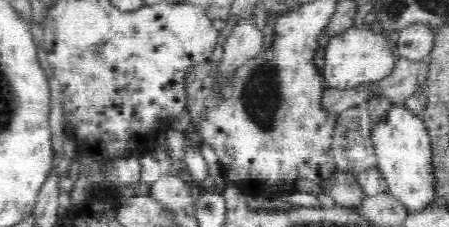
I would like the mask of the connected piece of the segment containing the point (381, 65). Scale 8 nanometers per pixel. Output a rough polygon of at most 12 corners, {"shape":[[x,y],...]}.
{"shape":[[360,23],[325,46],[330,88],[383,81],[398,58]]}

